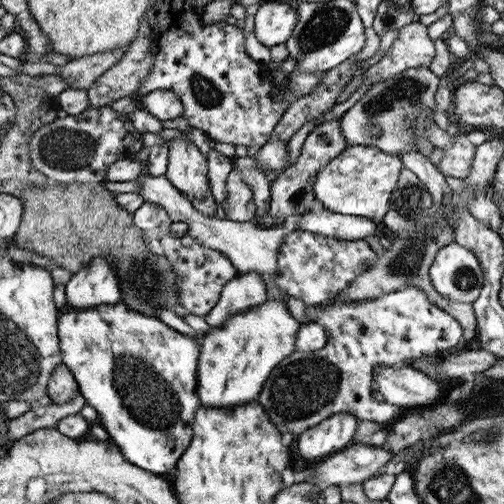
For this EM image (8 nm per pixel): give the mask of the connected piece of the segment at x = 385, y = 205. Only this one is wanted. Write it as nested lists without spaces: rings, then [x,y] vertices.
[[[350,145],[314,177],[315,200],[320,200],[323,208],[331,212],[358,215],[378,223],[388,212],[390,197],[398,184],[402,167],[400,156],[388,154],[374,146]]]

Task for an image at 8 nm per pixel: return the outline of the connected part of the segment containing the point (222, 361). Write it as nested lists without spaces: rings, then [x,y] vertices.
[[[267,299],[261,305],[250,307],[240,313],[230,315],[225,324],[213,327],[205,333],[201,346],[200,382],[198,382],[198,397],[204,407],[234,408],[256,402],[260,397],[264,384],[269,380],[273,370],[285,360],[296,354],[297,334],[301,328],[300,322],[288,310],[288,305],[282,299]]]

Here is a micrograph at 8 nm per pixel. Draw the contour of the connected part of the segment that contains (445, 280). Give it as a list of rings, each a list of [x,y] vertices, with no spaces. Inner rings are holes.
[[[456,242],[438,250],[429,277],[438,291],[449,301],[473,304],[480,296],[484,273],[476,255]]]

